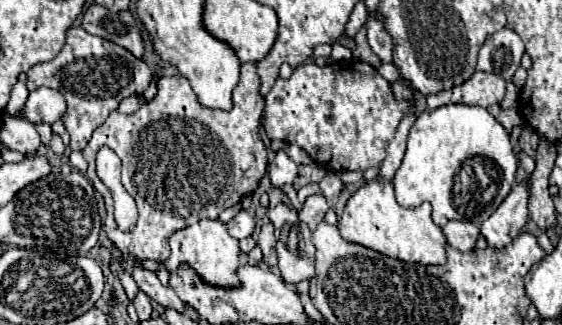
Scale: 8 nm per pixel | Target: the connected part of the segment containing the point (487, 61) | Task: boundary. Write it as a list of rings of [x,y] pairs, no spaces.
[[[503,27],[501,31],[497,31],[485,39],[485,43],[479,51],[477,69],[505,77],[509,81],[507,95],[517,95],[519,89],[511,83],[511,79],[513,79],[513,73],[517,71],[517,67],[521,65],[523,53],[525,53],[525,47],[523,47],[521,37],[515,31]]]

